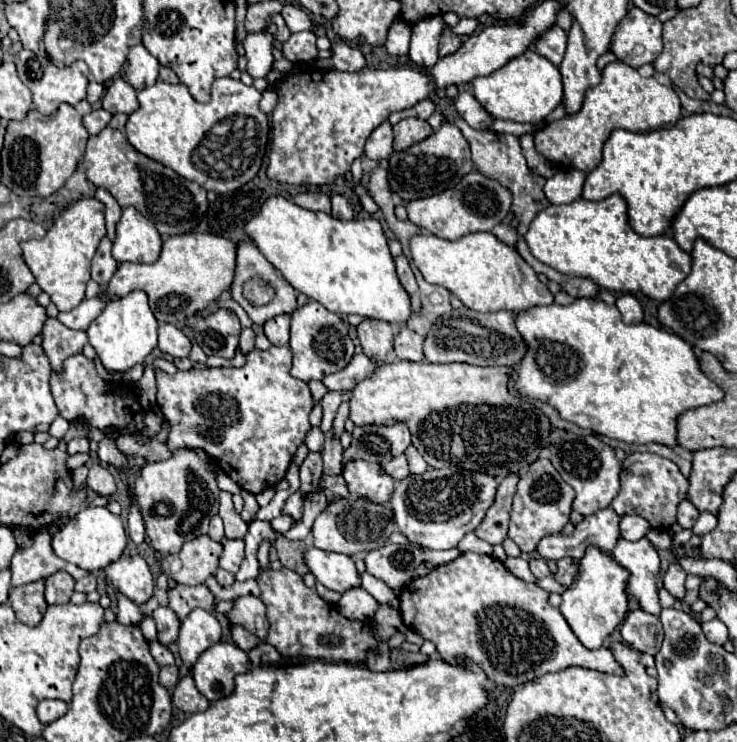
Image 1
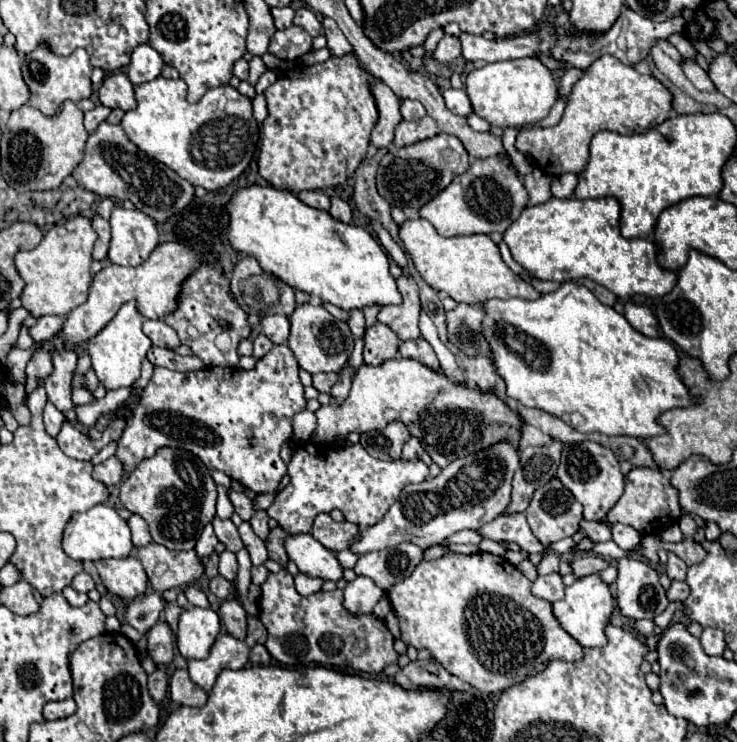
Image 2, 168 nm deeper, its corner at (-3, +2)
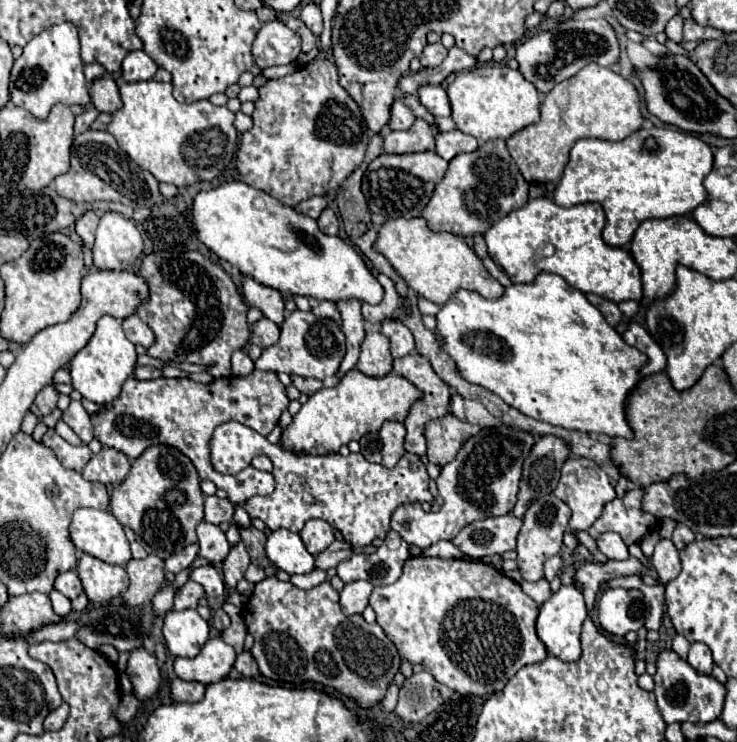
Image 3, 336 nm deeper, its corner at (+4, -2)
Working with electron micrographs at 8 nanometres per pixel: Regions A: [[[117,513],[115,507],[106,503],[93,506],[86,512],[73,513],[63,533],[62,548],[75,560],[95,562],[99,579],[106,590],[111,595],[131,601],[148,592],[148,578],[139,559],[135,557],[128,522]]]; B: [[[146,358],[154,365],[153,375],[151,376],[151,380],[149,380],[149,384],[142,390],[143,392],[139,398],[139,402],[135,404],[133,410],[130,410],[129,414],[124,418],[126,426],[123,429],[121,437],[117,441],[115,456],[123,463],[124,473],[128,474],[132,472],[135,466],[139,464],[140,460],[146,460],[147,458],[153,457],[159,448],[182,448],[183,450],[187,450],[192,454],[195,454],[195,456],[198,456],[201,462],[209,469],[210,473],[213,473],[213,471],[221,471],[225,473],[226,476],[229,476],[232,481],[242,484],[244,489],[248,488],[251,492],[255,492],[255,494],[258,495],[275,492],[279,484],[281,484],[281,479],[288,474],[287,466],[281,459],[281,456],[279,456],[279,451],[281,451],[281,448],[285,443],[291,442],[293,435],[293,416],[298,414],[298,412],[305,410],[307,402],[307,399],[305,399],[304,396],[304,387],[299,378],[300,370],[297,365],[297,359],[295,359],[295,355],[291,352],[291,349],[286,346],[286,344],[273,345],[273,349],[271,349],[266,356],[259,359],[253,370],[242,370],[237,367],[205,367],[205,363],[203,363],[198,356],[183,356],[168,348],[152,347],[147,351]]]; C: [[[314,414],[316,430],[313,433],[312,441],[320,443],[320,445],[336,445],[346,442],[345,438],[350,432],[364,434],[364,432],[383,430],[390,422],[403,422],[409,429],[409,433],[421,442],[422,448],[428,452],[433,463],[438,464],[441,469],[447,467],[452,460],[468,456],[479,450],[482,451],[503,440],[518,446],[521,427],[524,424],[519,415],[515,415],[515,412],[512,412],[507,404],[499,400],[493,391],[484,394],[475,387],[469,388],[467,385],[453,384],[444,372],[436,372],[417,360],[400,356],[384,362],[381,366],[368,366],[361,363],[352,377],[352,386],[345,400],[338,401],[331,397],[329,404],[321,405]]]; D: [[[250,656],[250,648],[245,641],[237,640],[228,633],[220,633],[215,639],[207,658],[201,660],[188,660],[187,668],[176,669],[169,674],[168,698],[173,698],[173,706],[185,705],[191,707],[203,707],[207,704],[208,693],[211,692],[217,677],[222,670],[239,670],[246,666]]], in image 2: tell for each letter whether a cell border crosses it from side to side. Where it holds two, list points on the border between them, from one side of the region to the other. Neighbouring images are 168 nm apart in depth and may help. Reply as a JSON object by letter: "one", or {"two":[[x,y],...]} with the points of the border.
{"A":{"two":[[133,554],[122,558],[102,558],[95,562]]},"B":{"two":[[154,366],[158,365],[179,371],[189,371],[204,367]]},"C":"one","D":{"two":[[187,668],[188,676],[208,692]]}}

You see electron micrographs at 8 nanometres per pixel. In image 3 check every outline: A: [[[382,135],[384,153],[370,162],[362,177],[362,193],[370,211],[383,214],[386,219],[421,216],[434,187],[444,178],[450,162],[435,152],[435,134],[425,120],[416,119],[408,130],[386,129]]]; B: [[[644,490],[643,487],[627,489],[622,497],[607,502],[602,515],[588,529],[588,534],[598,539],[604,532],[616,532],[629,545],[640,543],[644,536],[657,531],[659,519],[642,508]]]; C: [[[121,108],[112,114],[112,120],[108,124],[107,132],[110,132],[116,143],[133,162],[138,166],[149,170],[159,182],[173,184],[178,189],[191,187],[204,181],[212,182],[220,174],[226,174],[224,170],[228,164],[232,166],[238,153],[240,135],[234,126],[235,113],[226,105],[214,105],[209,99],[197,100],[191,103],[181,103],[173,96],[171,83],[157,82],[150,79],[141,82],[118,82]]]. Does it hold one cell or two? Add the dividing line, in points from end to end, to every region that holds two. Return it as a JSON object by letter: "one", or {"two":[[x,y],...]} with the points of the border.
{"A":{"two":[[434,149],[407,153],[384,153]]},"B":"one","C":"one"}

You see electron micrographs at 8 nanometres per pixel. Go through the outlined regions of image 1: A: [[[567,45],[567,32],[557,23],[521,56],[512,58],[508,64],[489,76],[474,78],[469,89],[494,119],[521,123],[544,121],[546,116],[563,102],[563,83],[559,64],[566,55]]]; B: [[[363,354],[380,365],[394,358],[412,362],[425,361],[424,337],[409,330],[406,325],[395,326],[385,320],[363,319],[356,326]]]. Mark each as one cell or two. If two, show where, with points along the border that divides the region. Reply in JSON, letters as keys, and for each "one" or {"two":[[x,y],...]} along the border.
{"A":{"two":[[531,48],[545,57],[558,66]]},"B":{"two":[[398,326],[392,341],[392,356]]}}

